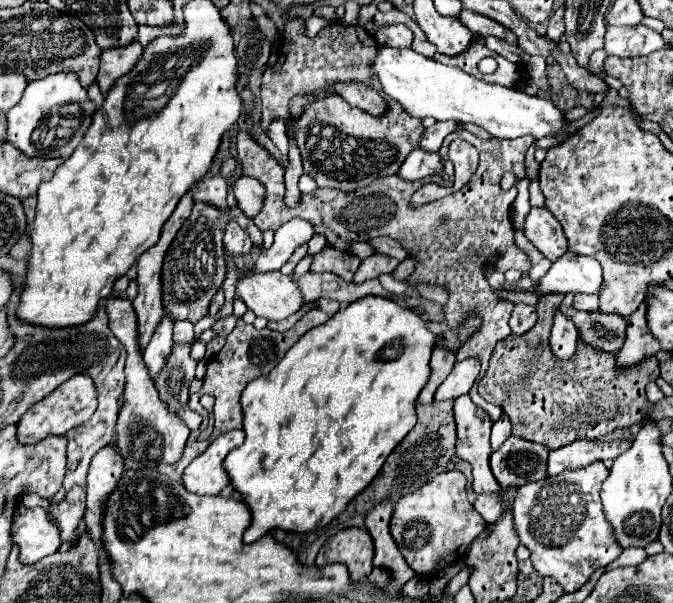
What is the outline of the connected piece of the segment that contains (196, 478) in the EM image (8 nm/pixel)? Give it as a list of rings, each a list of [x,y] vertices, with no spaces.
[[[230,430],[222,436],[218,436],[206,452],[202,452],[186,470],[182,476],[184,486],[194,494],[210,494],[216,496],[224,486],[230,484],[230,478],[224,472],[224,458],[230,450],[238,448],[244,442],[242,430]]]

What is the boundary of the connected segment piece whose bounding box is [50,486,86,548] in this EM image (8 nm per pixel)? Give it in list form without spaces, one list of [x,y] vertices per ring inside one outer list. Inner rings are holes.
[[[72,488],[72,492],[66,494],[66,500],[60,502],[58,506],[52,506],[50,512],[54,512],[56,522],[60,526],[60,536],[62,540],[70,542],[70,548],[78,546],[78,524],[84,516],[84,506],[86,506],[86,492],[82,488]]]

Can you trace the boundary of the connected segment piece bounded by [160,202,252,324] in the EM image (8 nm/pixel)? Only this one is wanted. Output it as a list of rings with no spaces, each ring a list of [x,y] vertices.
[[[194,202],[192,214],[178,230],[176,238],[172,240],[164,264],[162,264],[162,304],[164,304],[164,316],[168,316],[172,322],[188,320],[196,324],[200,318],[208,314],[208,306],[212,296],[218,292],[218,288],[224,282],[226,274],[226,256],[222,248],[222,236],[224,236],[224,224],[234,218],[244,230],[252,226],[252,220],[240,212],[240,208],[232,208],[228,216],[224,216],[216,208],[208,208],[208,204]]]

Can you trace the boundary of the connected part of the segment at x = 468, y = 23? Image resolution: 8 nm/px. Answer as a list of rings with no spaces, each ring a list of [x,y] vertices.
[[[462,10],[458,18],[470,32],[476,32],[480,36],[498,36],[498,38],[508,40],[510,44],[516,44],[516,40],[518,40],[514,32],[510,32],[506,26],[502,26],[500,22],[496,22],[488,16],[482,16],[482,14],[476,14],[470,10]]]

